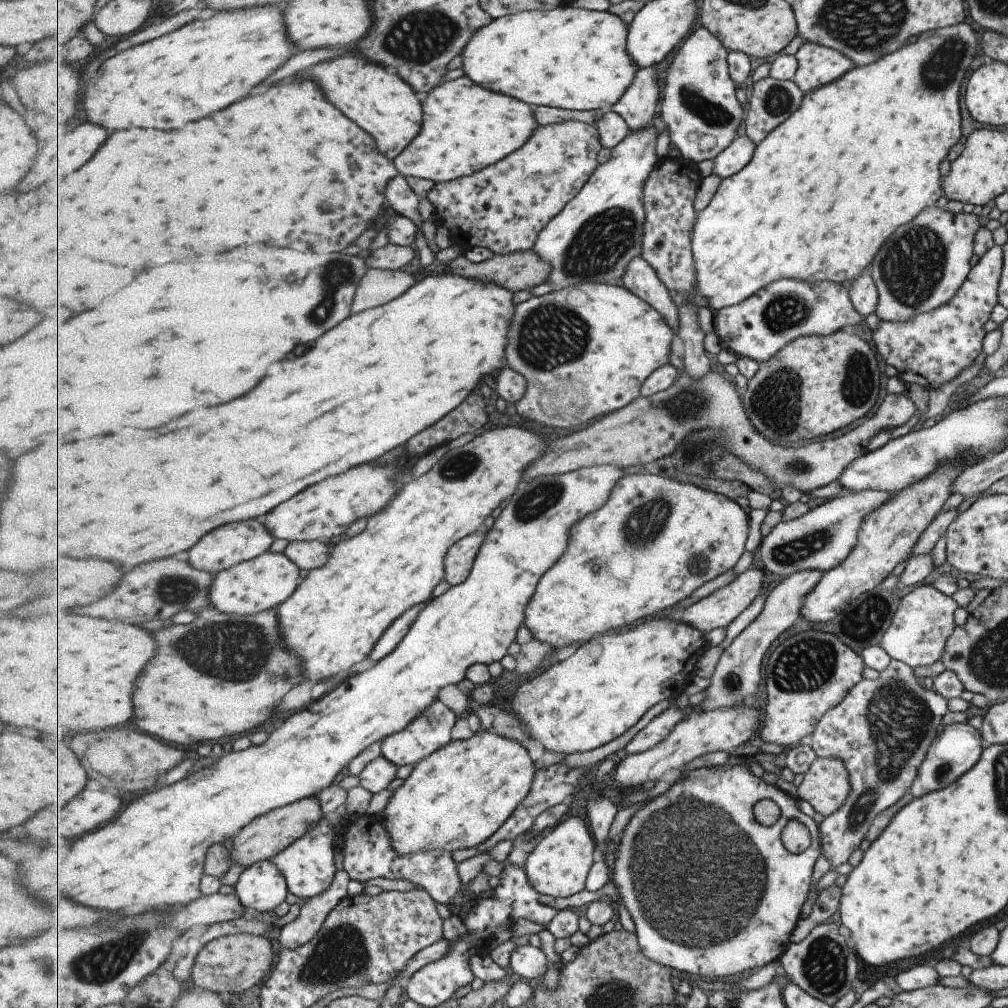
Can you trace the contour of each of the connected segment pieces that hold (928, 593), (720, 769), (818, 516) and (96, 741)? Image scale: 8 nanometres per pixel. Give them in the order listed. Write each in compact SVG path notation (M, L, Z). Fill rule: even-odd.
M932 584L917 586L901 597L879 642L881 650L887 652L889 658L901 661L911 668L933 664L943 654L945 642L954 627L953 615L957 607L950 596L935 590Z
M729 759L723 766L701 767L689 771L688 776L675 782L663 794L657 795L642 804L639 810L631 816L622 834L614 841L610 860L613 872L612 882L617 888L620 899L625 904L627 912L631 915L636 927L635 932L638 934L639 946L642 946L643 954L646 954L647 958L651 958L653 962L658 962L673 970L694 975L699 974L699 976L717 980L721 980L723 976L741 974L741 972L755 970L759 966L764 967L770 965L771 962L780 960L792 942L791 934L793 934L793 930L797 928L799 920L802 919L803 906L806 904L807 898L809 898L809 892L811 892L815 860L819 858L819 845L821 844L821 836L817 836L815 820L799 810L798 799L781 790L775 784L767 784L761 777L752 774L749 767L743 766L743 763ZM763 798L775 800L783 810L783 816L775 826L763 826L763 824L759 824L755 820L753 808ZM793 820L803 823L811 830L813 842L802 853L789 852L782 841L785 826Z
M855 491L827 499L799 518L780 522L759 544L761 561L767 570L784 578L803 570L815 570L823 574L835 568L847 558L851 548L855 546L857 530L865 514L883 506L893 494L895 491Z
M127 726L127 732L115 732L113 728L107 730L79 732L72 735L65 742L72 747L75 754L86 767L90 779L98 782L100 787L110 790L121 788L124 791L141 791L157 784L161 776L165 776L171 768L177 766L177 762L183 760L183 752L167 742L159 740L159 737L151 736L145 732L139 732L139 728Z

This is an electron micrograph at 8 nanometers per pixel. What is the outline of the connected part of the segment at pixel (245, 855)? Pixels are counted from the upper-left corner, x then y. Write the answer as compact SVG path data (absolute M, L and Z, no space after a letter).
M319 795L282 806L245 826L233 841L230 856L234 862L244 866L245 869L257 862L272 860L283 850L287 850L291 844L297 842L299 838L303 838L309 830L315 830L315 826L319 826L319 822L323 822L326 818Z

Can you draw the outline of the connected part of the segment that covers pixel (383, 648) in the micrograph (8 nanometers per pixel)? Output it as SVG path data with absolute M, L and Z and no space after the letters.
M427 603L421 606L414 606L413 609L409 609L404 615L399 617L398 620L383 633L381 640L379 640L379 646L375 646L369 659L378 663L382 661L389 652L393 652L403 638L405 638L407 632L411 630L413 622L417 620L417 616L421 614L423 608L427 608Z

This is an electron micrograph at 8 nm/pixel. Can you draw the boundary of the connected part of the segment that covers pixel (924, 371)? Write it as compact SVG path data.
M993 245L970 268L967 278L947 304L917 314L907 322L879 320L871 332L875 350L885 364L893 366L906 386L917 384L929 391L940 388L968 368L982 350L983 325L997 304L997 285L1001 274L1003 250Z

